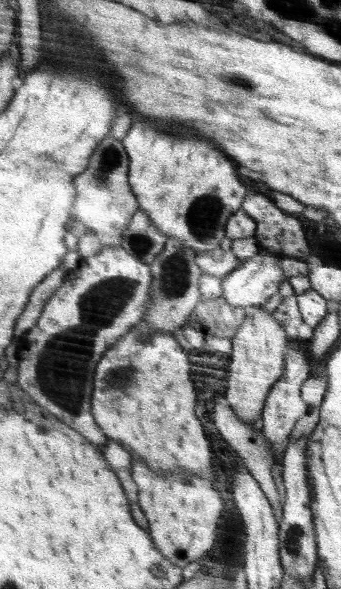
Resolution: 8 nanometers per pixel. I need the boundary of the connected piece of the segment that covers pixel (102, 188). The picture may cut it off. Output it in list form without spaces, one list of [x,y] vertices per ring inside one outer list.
[[[109,136],[95,150],[87,170],[75,178],[78,198],[73,208],[74,218],[97,234],[103,248],[122,246],[129,225],[141,209],[138,195],[134,193],[134,187],[131,186],[130,164],[130,153],[126,143]]]

